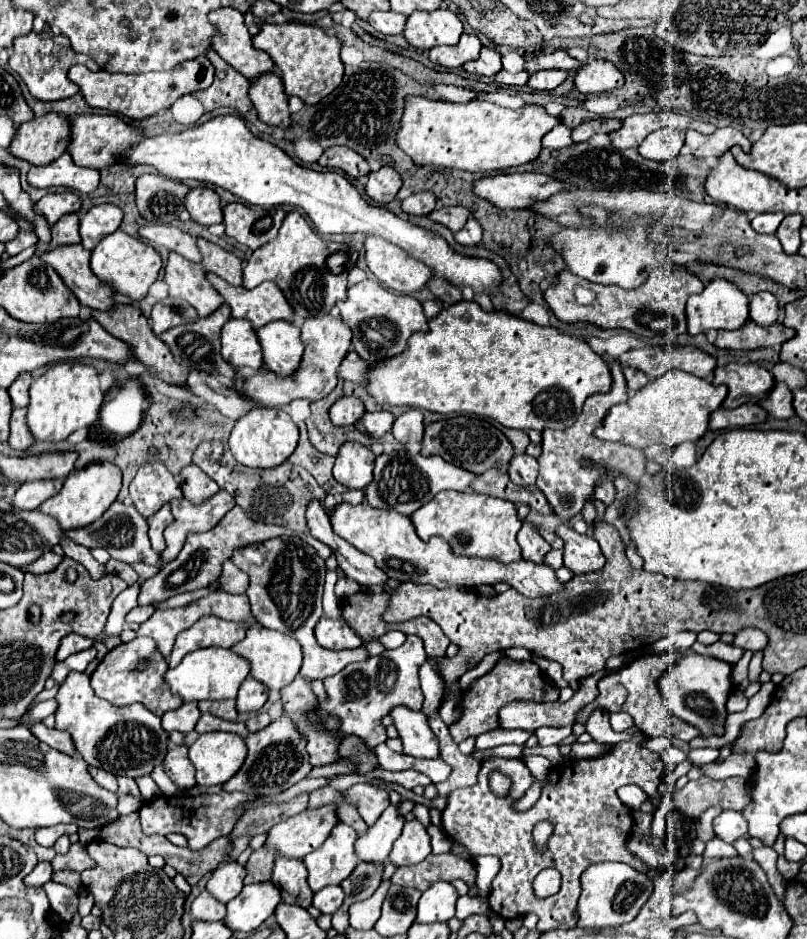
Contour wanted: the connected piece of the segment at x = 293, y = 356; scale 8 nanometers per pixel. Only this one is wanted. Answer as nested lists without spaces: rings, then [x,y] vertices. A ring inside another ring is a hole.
[[[289,321],[267,323],[257,331],[259,343],[263,347],[265,365],[279,377],[289,377],[299,367],[303,355],[303,343],[299,337],[299,327]]]

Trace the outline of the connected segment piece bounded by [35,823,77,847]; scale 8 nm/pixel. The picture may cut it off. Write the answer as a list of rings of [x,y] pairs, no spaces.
[[[53,825],[53,827],[43,827],[43,829],[35,829],[35,841],[43,847],[53,847],[53,843],[61,837],[61,835],[71,835],[77,833],[75,825]]]

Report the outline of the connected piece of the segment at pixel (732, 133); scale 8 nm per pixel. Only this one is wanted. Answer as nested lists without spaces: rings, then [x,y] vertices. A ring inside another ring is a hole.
[[[733,127],[717,129],[713,135],[701,135],[697,131],[687,133],[685,141],[695,157],[721,157],[733,145],[739,145],[745,153],[751,151],[751,141]]]

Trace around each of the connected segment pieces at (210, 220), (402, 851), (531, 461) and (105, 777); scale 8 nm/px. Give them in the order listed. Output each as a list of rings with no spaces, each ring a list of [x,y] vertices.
[[[191,189],[185,197],[185,209],[191,213],[191,219],[203,227],[223,221],[219,195],[213,189]]]
[[[413,819],[405,823],[401,837],[393,843],[389,861],[397,867],[405,867],[405,865],[421,863],[429,853],[431,853],[429,833],[417,819]]]
[[[517,455],[511,459],[509,477],[515,485],[533,485],[537,475],[539,475],[539,465],[537,465],[535,457]]]
[[[89,767],[89,773],[101,787],[105,787],[105,789],[115,793],[115,789],[117,789],[117,777],[115,775],[111,775],[111,773],[103,771],[103,769],[97,769],[97,767]]]

